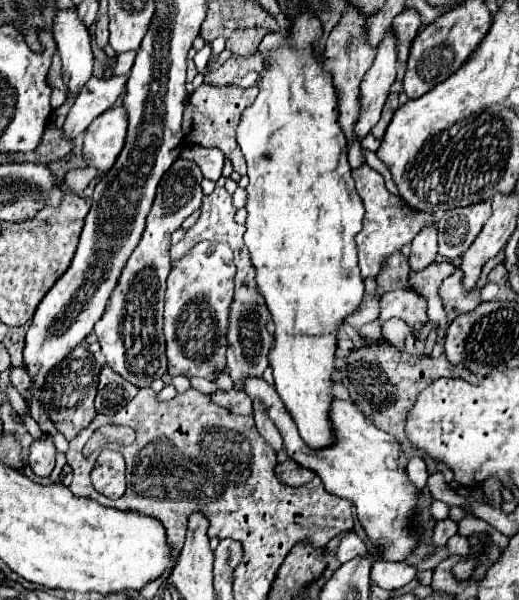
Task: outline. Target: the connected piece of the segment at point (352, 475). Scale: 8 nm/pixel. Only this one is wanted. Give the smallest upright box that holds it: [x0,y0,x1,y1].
[242,376,418,562]

